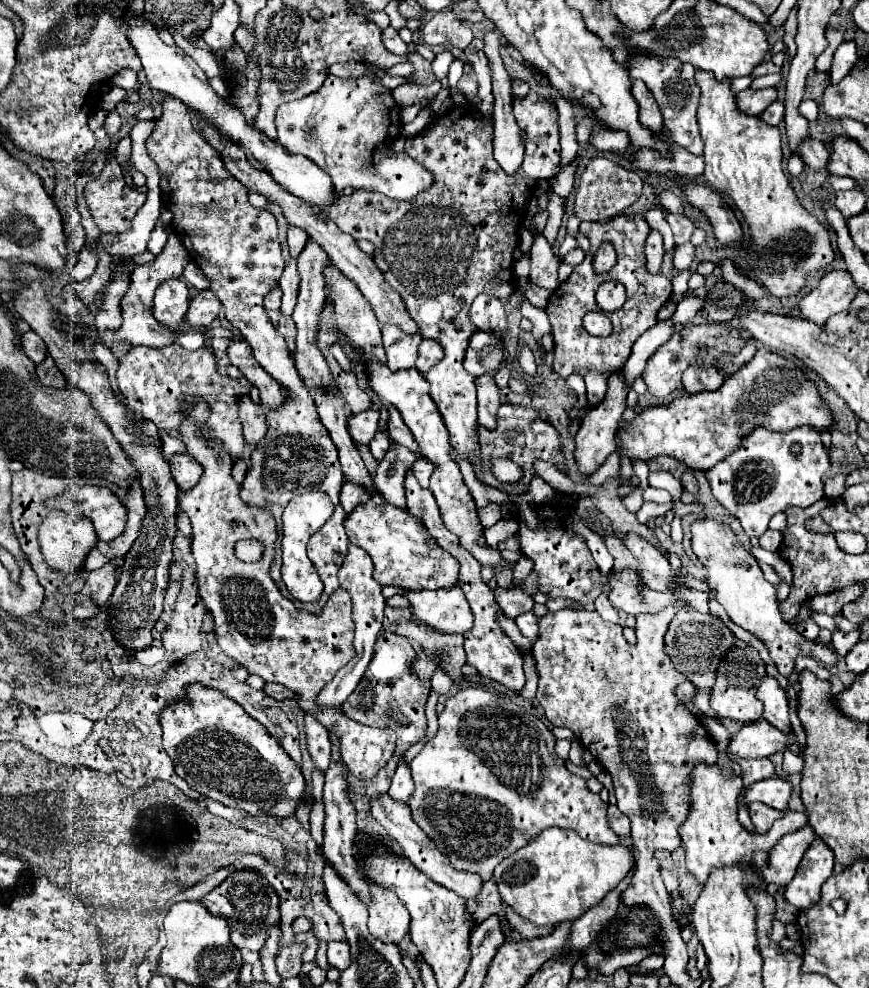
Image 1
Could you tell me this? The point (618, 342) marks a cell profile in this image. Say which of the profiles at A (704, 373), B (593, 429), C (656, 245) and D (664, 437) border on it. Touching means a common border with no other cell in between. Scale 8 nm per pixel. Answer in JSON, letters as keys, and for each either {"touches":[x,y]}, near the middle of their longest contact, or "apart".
{"A":"apart","B":{"touches":[608,385]},"C":{"touches":[645,256]},"D":"apart"}

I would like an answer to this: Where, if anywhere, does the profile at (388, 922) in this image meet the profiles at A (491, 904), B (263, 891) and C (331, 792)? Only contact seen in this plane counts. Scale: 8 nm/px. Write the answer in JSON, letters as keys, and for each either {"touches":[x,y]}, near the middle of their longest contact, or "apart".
{"A":"apart","B":"apart","C":{"touches":[370,894]}}

